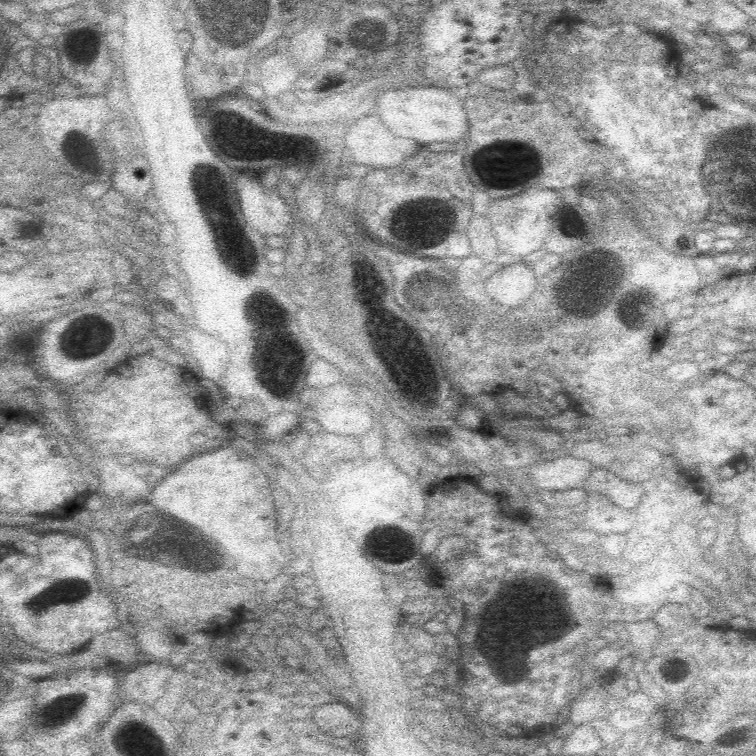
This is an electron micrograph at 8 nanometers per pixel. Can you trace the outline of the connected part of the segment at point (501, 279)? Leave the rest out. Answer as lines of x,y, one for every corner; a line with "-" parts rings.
512,264
512,266
506,266
502,268
500,272
496,272
492,276
492,280
486,282
488,286
492,286
492,298
496,300
504,300
504,296
508,296
510,292
512,294
532,294
534,292
534,286
536,286
536,280
534,280
534,274
530,268
526,268
524,264

